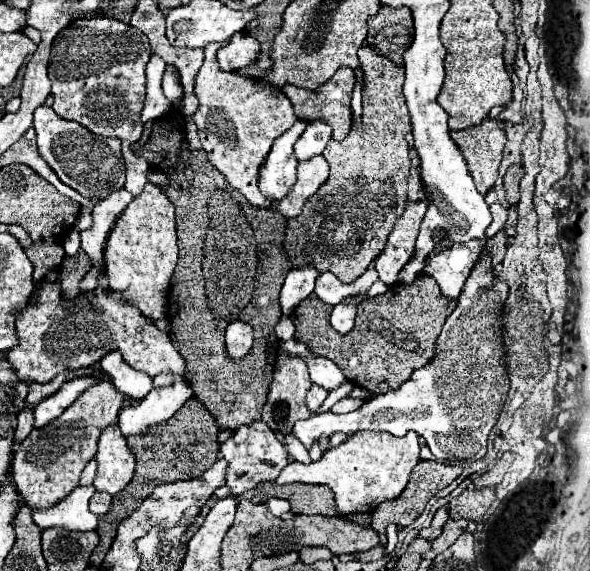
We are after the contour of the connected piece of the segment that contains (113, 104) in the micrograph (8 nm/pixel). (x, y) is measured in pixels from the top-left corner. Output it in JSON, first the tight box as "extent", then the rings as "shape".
{"extent":[50,18,152,146],"shape":[[[78,18],[58,32],[50,54],[50,80],[54,96],[54,112],[66,120],[74,120],[98,136],[114,136],[122,140],[122,146],[132,146],[142,134],[142,104],[146,90],[146,64],[152,56],[148,38],[134,26],[116,18]]]}

